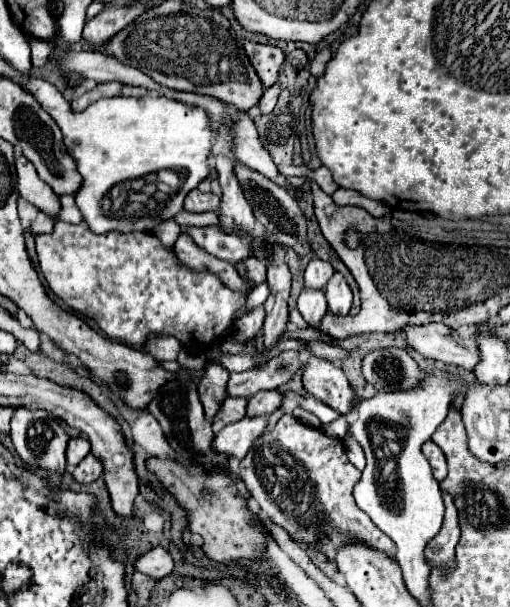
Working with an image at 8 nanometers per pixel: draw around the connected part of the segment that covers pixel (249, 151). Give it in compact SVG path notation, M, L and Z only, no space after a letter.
M241 111L241 121L237 121L237 159L255 171L261 171L265 177L285 187L287 191L293 191L293 185L285 179L283 173L279 173L273 157L269 157L269 151L261 145L253 119L247 111Z

